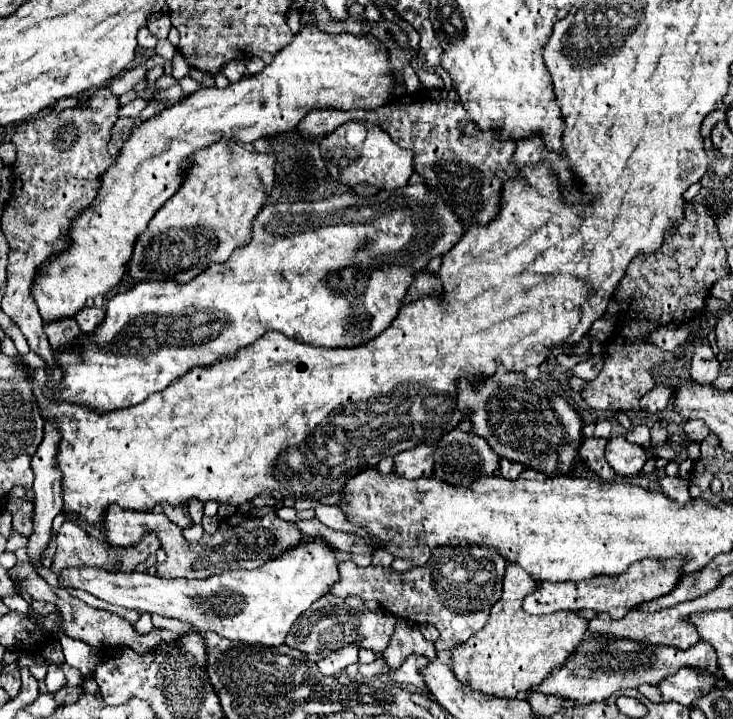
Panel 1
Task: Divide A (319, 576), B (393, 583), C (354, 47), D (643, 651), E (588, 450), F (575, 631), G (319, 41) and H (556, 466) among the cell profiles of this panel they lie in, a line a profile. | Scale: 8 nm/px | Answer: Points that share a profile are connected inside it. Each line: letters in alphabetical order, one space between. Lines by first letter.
A
B
C G
D
E
F
H

